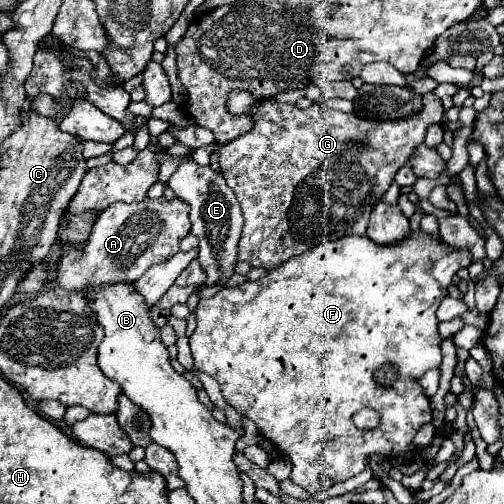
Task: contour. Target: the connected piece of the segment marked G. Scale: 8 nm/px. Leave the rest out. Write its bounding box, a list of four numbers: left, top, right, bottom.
[218,90,444,270]

